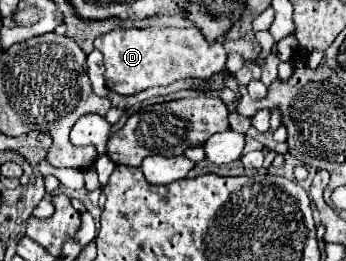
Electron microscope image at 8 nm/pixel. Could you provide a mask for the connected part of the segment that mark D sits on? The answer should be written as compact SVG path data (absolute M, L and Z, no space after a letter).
M119 28L99 36L95 40L95 48L103 54L107 88L121 96L133 96L151 86L167 86L181 78L209 78L223 70L227 60L227 52L221 42L209 44L199 28Z

